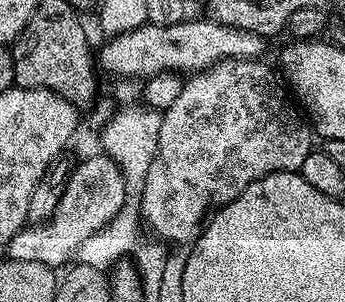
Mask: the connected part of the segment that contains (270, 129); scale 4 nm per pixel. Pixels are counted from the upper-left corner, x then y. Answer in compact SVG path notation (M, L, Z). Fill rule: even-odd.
M225 59L208 69L191 74L183 82L182 92L176 97L176 101L173 101L169 108L162 111L160 141L156 141L156 157L152 157L152 165L148 165L148 177L144 181L140 196L140 214L143 224L149 230L151 227L159 235L155 235L159 240L170 245L193 244L211 212L223 207L226 203L230 203L236 197L240 197L240 193L244 193L244 189L248 189L248 185L252 185L252 181L263 179L265 175L272 175L276 171L298 171L304 165L304 157L308 157L308 153L312 150L312 143L310 143L312 131L304 122L303 116L296 110L295 104L288 98L287 92L283 91L278 88L273 73L258 59Z

